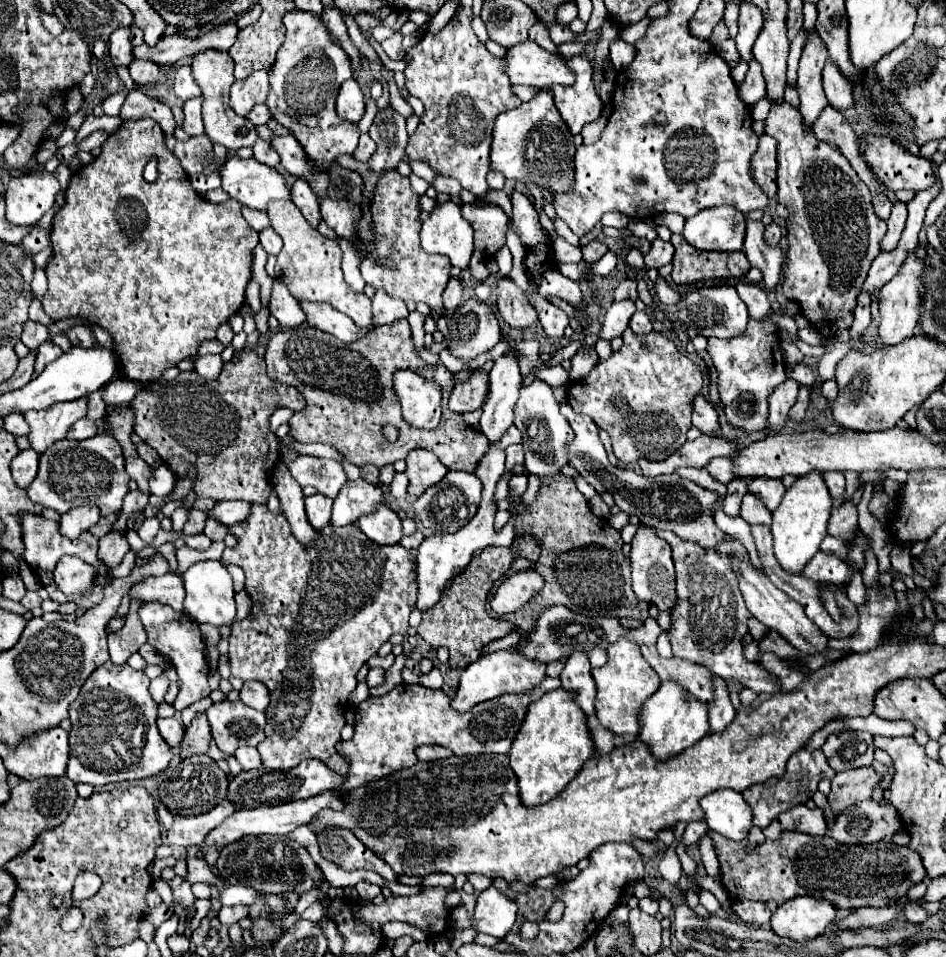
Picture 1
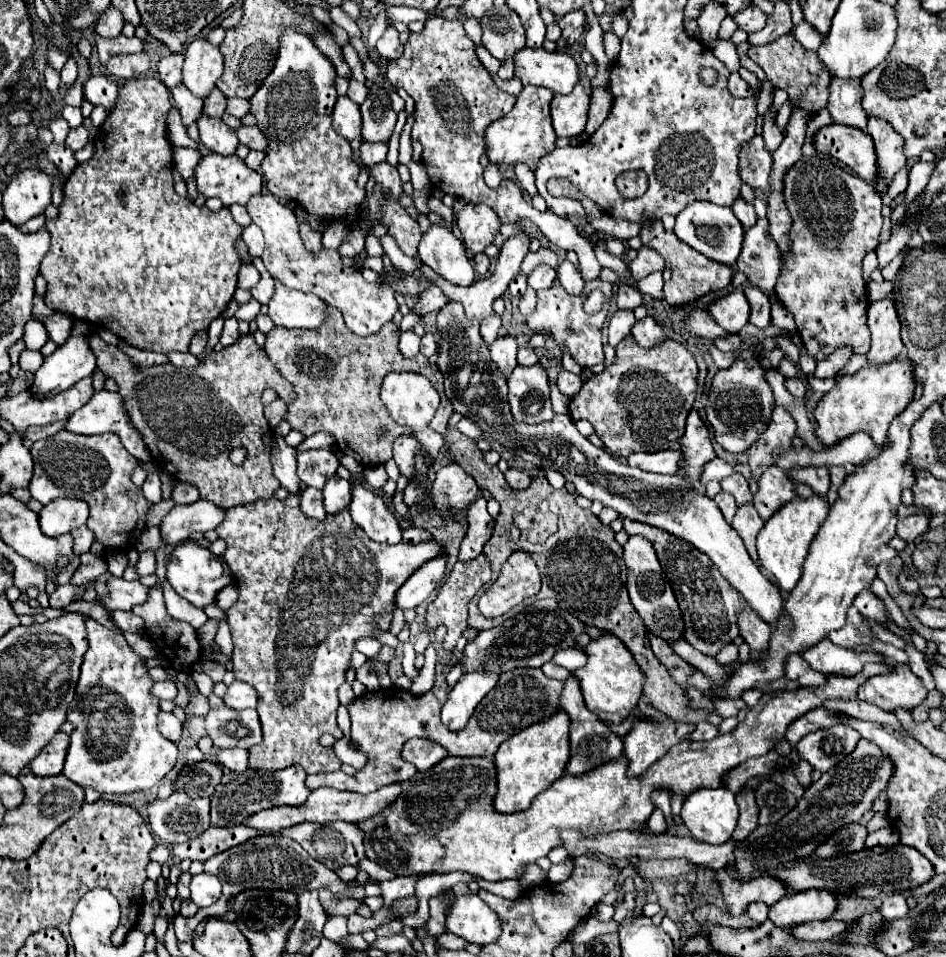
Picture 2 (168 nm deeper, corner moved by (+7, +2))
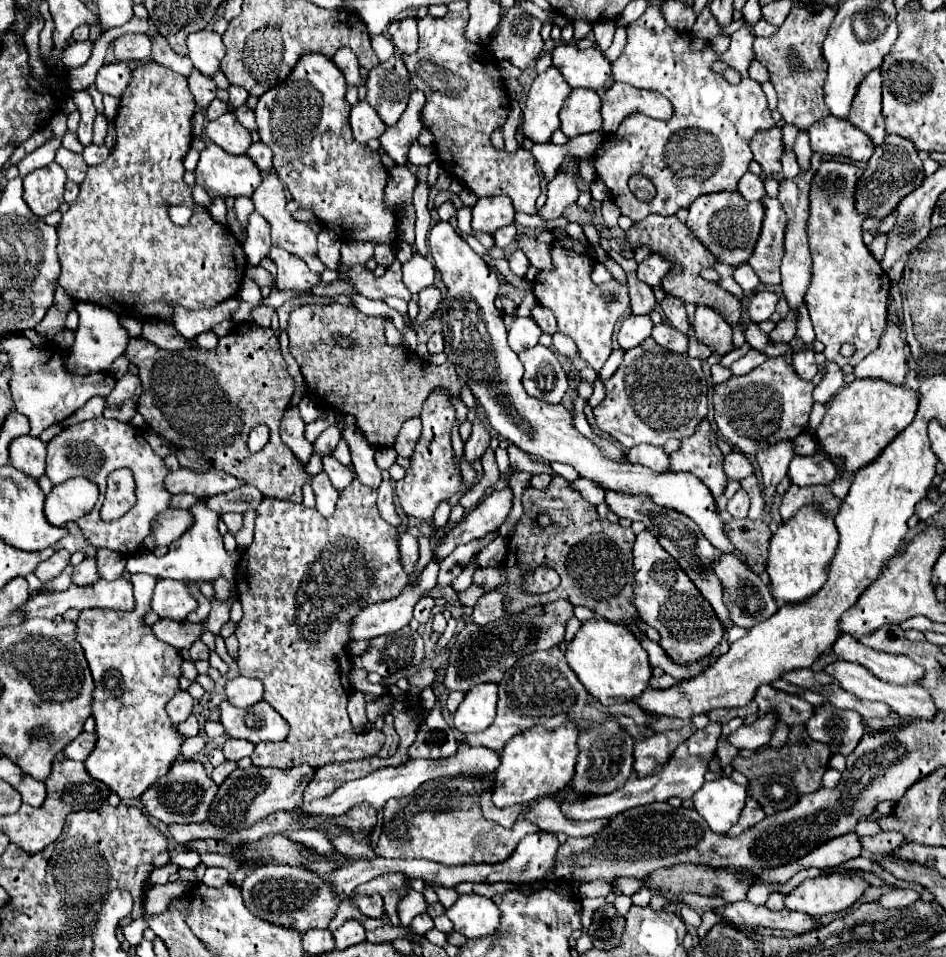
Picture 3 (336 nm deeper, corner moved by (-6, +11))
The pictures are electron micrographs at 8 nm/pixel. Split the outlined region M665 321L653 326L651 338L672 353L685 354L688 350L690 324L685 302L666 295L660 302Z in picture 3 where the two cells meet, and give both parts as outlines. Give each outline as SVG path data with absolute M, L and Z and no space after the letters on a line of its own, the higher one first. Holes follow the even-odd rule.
M666 295L660 302L665 321L675 327L676 330L682 332L687 337L690 332L690 324L686 314L685 302L679 298Z
M664 321L653 326L651 338L672 353L685 354L688 350L688 337Z

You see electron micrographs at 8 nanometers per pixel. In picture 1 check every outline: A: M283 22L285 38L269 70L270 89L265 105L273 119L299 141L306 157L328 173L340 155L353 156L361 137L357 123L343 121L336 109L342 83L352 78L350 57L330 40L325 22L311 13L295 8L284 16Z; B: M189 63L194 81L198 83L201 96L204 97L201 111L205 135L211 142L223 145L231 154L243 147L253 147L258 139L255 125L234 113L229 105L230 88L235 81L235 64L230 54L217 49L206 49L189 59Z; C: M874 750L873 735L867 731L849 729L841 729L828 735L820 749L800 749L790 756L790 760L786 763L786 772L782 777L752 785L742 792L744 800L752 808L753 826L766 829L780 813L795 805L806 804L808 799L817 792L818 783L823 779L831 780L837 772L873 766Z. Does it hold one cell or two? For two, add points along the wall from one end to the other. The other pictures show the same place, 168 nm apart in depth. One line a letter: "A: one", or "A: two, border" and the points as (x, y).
A: one
B: one
C: two, border (820, 748), (829, 765), (837, 771)

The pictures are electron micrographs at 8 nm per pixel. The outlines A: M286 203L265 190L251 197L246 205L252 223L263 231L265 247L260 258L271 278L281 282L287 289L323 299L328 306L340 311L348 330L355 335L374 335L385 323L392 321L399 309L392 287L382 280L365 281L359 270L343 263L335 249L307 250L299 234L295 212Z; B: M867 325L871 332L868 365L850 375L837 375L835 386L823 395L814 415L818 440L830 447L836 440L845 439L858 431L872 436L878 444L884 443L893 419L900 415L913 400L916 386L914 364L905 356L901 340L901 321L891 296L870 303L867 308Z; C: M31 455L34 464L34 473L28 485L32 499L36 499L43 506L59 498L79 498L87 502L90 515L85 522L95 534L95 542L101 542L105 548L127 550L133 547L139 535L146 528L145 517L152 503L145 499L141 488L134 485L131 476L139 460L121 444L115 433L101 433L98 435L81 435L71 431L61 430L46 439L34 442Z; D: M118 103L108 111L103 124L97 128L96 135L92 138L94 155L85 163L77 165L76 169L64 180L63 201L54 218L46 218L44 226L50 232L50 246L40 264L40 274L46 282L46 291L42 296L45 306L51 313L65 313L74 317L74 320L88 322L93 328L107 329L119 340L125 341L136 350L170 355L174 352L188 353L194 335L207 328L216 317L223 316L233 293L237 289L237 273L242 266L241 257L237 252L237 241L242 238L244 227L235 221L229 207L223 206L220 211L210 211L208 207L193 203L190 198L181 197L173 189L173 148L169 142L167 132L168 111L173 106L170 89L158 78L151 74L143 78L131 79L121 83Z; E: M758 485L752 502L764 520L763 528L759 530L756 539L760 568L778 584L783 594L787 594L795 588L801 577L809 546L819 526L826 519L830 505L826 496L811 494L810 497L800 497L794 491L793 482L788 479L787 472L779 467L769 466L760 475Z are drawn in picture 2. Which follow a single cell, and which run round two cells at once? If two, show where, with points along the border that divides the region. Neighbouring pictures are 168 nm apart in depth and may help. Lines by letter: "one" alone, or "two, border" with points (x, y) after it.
A: one
B: two, border (903, 356), (878, 364), (868, 364)
C: one
D: one
E: two, border (797, 493), (781, 506), (764, 520)

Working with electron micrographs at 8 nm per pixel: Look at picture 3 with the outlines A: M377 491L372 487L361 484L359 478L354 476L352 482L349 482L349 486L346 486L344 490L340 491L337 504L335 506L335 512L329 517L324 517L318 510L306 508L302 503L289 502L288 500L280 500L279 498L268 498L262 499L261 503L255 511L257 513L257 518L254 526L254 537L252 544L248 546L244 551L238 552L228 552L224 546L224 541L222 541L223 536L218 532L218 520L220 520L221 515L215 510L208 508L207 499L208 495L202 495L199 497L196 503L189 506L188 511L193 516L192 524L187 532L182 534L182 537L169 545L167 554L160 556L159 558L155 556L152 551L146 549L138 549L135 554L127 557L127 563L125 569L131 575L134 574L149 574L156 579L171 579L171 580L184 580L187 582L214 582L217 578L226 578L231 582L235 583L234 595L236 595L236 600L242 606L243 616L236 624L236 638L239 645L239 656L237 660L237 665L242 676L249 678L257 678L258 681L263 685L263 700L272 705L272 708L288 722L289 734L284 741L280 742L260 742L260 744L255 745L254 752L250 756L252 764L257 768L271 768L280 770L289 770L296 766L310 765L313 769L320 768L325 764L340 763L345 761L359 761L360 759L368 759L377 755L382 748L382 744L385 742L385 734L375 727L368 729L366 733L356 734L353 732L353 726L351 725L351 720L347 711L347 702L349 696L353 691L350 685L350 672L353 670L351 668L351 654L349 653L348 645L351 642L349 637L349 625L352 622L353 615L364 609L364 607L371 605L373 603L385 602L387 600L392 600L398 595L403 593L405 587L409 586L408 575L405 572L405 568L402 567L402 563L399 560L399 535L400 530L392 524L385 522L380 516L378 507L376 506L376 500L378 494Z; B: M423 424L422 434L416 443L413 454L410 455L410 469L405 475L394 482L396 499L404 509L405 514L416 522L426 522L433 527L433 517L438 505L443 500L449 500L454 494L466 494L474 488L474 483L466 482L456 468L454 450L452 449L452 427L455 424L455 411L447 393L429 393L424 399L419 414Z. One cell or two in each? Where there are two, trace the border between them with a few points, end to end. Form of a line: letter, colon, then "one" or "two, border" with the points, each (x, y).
A: two, border (240, 552), (235, 565), (235, 582)
B: one

